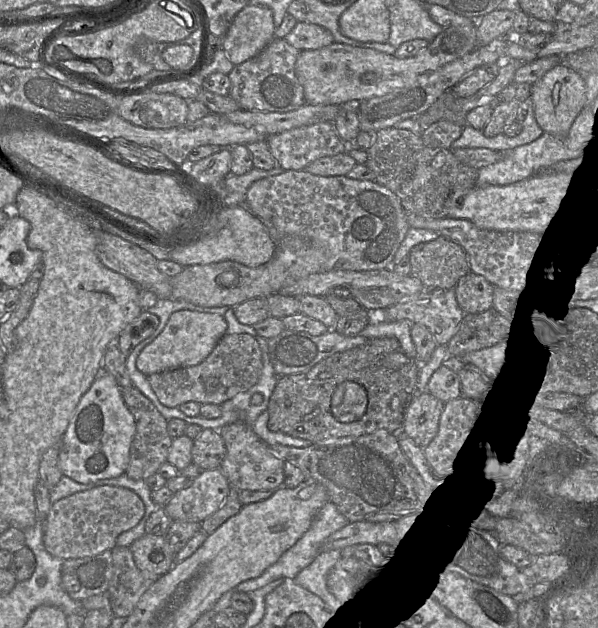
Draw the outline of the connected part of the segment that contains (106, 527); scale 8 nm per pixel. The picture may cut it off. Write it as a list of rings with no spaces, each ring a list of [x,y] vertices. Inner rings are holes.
[[[98,486],[53,503],[43,521],[43,543],[54,557],[77,559],[98,555],[116,546],[118,536],[135,527],[145,514],[142,499],[119,486]]]

